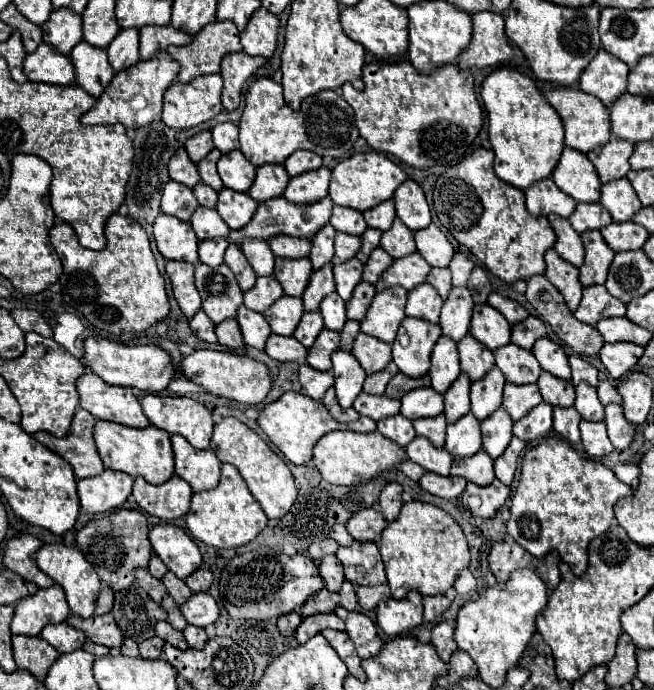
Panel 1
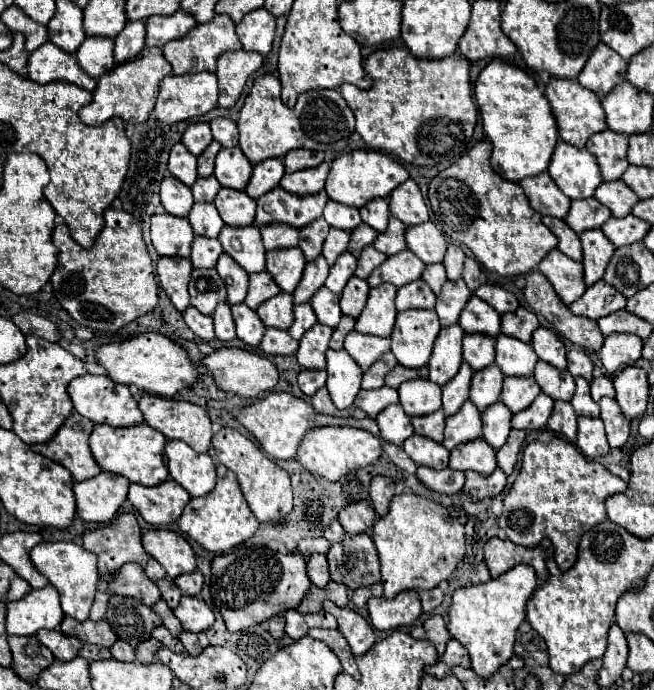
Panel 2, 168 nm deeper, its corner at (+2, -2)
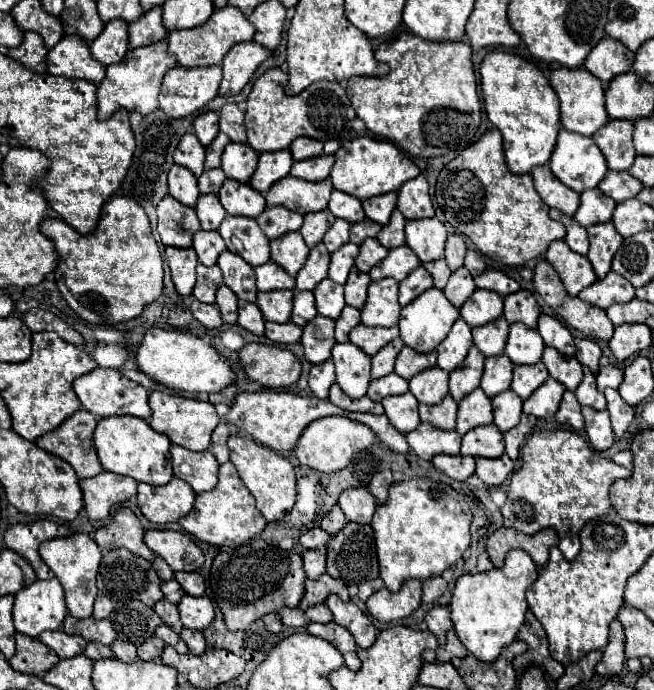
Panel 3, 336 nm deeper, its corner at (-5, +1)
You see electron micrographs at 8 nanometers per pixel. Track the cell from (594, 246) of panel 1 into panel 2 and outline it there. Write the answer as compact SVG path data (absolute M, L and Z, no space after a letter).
M589 229L579 235L583 243L583 267L585 267L585 283L593 285L603 279L605 267L615 251L615 245L603 235L601 229Z

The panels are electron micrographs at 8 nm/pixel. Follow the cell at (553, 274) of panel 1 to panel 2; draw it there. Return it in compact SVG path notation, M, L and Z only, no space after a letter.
M551 249L539 263L539 271L551 281L557 295L565 305L571 305L587 289L583 281L583 265L563 255L559 249Z

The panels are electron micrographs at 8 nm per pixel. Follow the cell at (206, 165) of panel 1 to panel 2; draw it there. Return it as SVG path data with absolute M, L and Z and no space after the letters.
M211 141L211 145L199 155L199 163L197 163L197 171L201 177L209 177L213 175L213 169L215 169L215 157L219 153L221 145L217 141Z

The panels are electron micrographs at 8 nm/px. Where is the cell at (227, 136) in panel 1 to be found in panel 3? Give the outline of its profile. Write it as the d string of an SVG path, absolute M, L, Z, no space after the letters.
M226 104L220 108L220 132L224 132L232 142L246 142L244 112L236 104Z

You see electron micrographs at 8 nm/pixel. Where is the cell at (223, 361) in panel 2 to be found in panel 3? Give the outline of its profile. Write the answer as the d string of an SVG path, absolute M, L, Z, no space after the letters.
M246 344L238 360L248 380L264 388L286 388L300 378L300 360L286 348L266 344Z

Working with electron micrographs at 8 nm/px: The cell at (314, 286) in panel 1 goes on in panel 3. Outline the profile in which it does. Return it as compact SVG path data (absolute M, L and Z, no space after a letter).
M318 244L310 250L306 264L296 276L296 290L314 290L324 278L328 278L330 254L324 244Z

